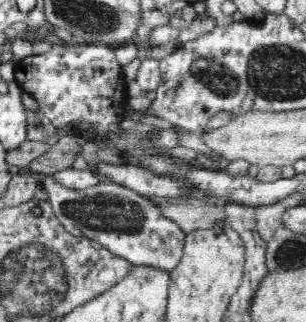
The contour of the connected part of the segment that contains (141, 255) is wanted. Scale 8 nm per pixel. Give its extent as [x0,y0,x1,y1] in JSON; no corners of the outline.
[39,176,187,272]

